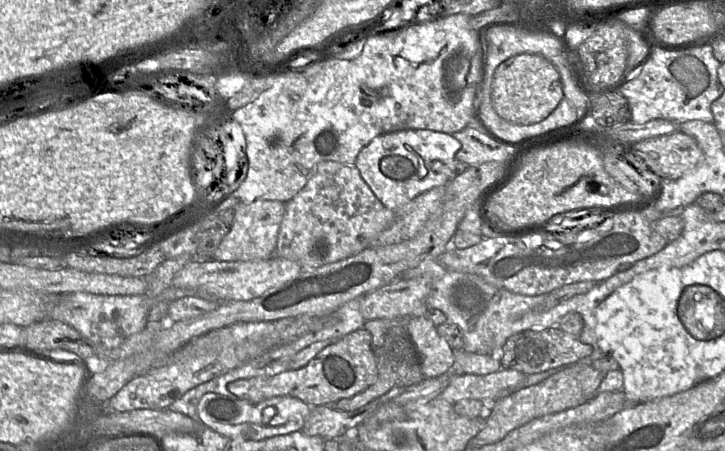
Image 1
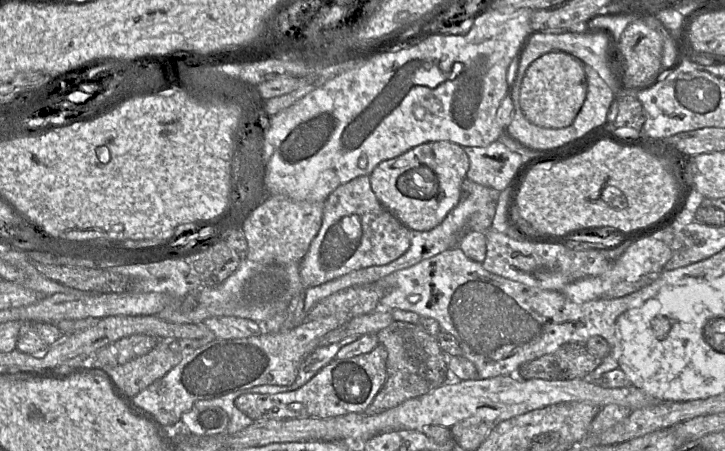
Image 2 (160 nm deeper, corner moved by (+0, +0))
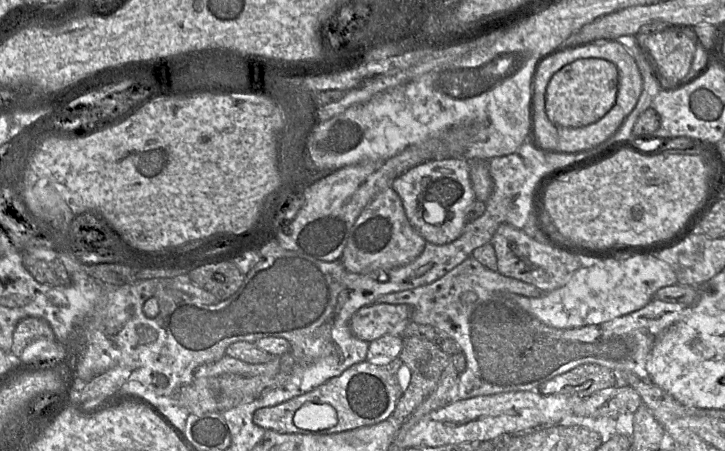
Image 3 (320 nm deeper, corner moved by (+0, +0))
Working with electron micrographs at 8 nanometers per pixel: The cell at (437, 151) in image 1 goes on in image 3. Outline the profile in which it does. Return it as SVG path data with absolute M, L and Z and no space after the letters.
M447 158L421 163L397 177L392 188L399 195L405 214L415 230L433 244L454 241L468 223L468 209L475 194L469 173L469 161Z

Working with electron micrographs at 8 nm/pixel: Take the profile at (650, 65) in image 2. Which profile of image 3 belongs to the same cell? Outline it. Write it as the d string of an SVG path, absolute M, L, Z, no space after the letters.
M668 27L649 34L645 44L653 56L658 69L658 83L662 89L677 88L676 84L698 75L703 62L695 59L697 45L701 44L695 32L684 27Z

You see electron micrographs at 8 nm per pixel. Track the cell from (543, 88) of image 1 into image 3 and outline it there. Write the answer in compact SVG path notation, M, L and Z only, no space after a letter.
M604 59L575 60L557 71L545 91L545 110L549 120L562 127L583 127L603 118L614 106L618 93L617 67Z

